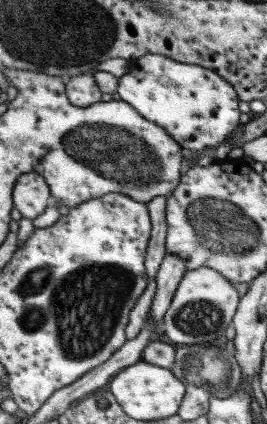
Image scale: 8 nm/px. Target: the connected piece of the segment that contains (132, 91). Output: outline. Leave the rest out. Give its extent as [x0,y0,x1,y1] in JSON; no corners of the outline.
[117,54,239,153]

